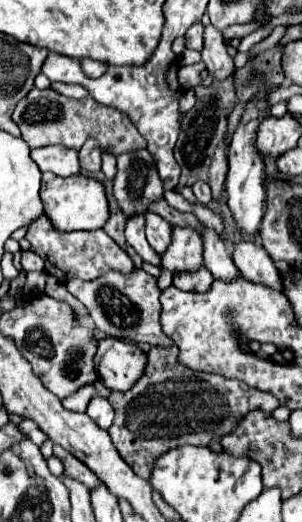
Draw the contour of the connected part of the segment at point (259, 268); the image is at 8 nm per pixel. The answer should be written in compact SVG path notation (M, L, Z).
M240 241L236 243L232 257L236 267L248 281L260 283L264 287L272 287L276 291L284 291L284 283L278 267L260 245L252 241Z

